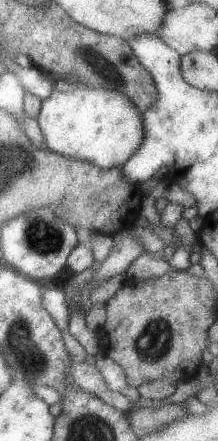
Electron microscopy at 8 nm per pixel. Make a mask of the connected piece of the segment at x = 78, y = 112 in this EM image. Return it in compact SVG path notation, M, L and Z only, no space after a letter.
M83 84L68 91L55 91L44 98L39 106L37 122L43 133L45 148L57 154L90 162L99 168L111 168L125 164L125 161L135 152L143 138L141 116L127 97L104 88L89 88Z

